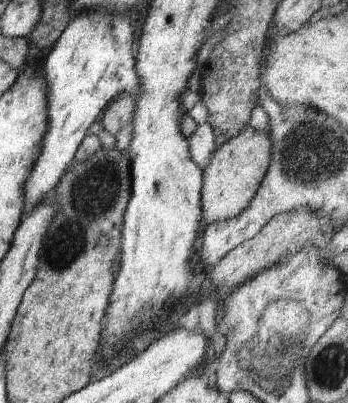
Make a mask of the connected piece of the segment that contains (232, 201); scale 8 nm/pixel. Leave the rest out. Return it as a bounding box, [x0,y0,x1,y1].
[201,124,272,226]

